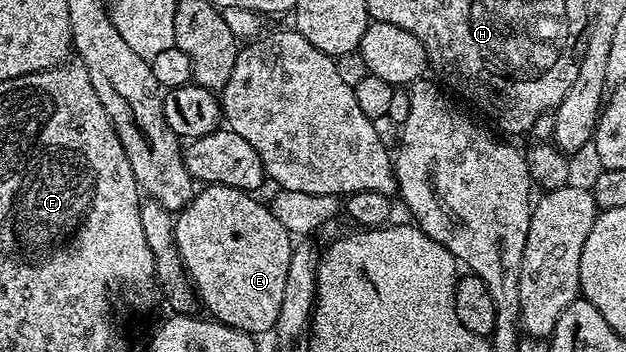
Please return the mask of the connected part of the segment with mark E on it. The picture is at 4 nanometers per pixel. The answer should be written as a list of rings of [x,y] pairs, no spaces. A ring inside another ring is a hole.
[[[207,184],[195,192],[194,198],[174,218],[178,254],[204,309],[206,305],[205,312],[213,320],[251,335],[269,334],[274,328],[280,315],[292,248],[292,234],[276,219],[271,206],[261,205],[256,198],[254,193],[236,187]]]

